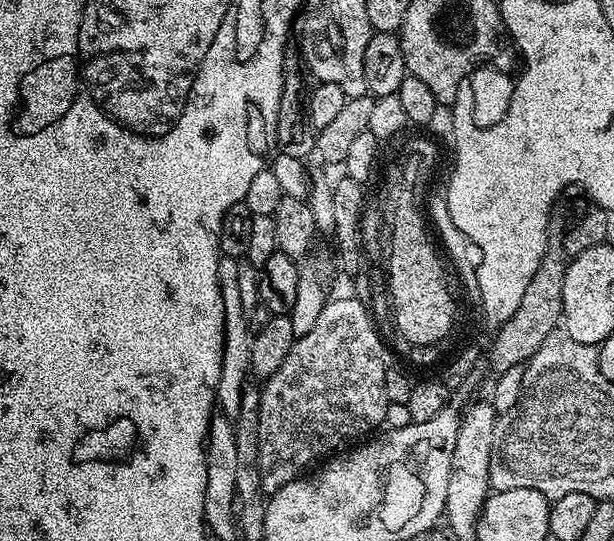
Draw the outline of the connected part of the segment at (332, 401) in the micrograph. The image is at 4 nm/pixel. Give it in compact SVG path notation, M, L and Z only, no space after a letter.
M347 296L340 300L328 299L321 315L317 317L317 323L313 325L313 330L296 339L285 362L281 362L281 370L277 370L277 374L270 376L262 385L259 407L259 469L264 493L276 492L281 490L281 486L300 479L307 470L303 468L309 467L314 460L322 461L338 453L344 446L374 433L384 423L388 405L385 398L385 374L392 360L378 331L380 329L364 301L362 304L361 301L350 300Z

